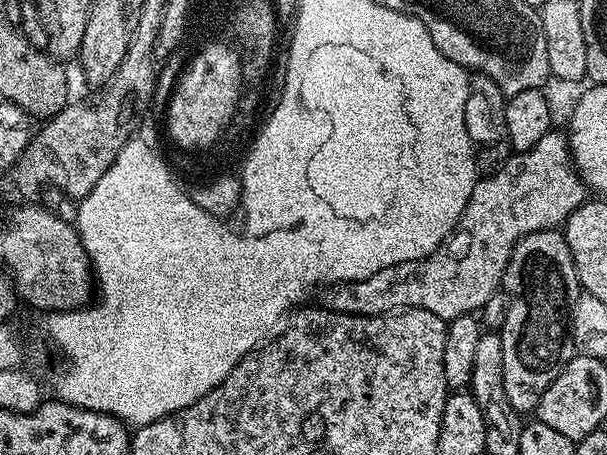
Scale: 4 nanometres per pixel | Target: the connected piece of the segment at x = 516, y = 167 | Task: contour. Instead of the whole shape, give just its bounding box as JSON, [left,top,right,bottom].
[323,132,586,323]

